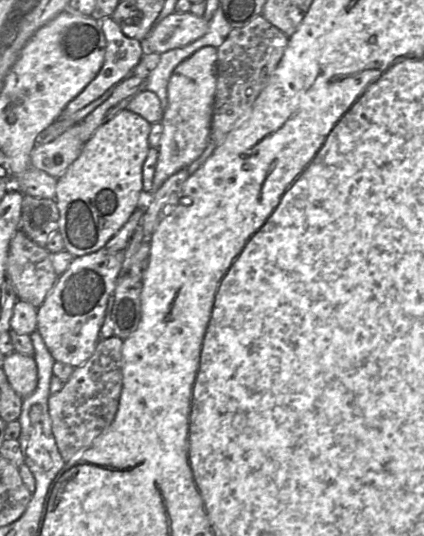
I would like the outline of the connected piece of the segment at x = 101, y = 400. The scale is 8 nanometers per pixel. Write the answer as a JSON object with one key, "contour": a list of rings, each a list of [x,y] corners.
{"contour":[[[112,336],[101,338],[92,356],[82,365],[75,367],[72,375],[63,388],[48,399],[49,415],[52,421],[52,431],[58,450],[66,463],[75,463],[74,458],[83,450],[88,449],[94,440],[98,438],[112,423],[118,410],[119,400],[123,386],[122,373],[122,347],[120,337]]]}

